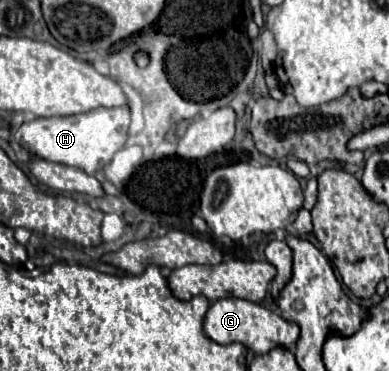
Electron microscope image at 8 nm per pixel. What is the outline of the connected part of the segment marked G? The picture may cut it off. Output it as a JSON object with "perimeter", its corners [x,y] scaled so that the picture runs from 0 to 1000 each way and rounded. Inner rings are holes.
{"perimeter":[[[614,803],[553,809],[527,846],[522,889],[558,927],[614,922],[614,927],[635,933],[640,943],[650,943],[656,954],[681,954],[707,933],[728,933],[728,938],[753,943],[758,922],[769,916],[769,879],[763,873],[728,863],[717,846],[676,830],[671,819],[656,819],[640,809],[614,809]]]}

